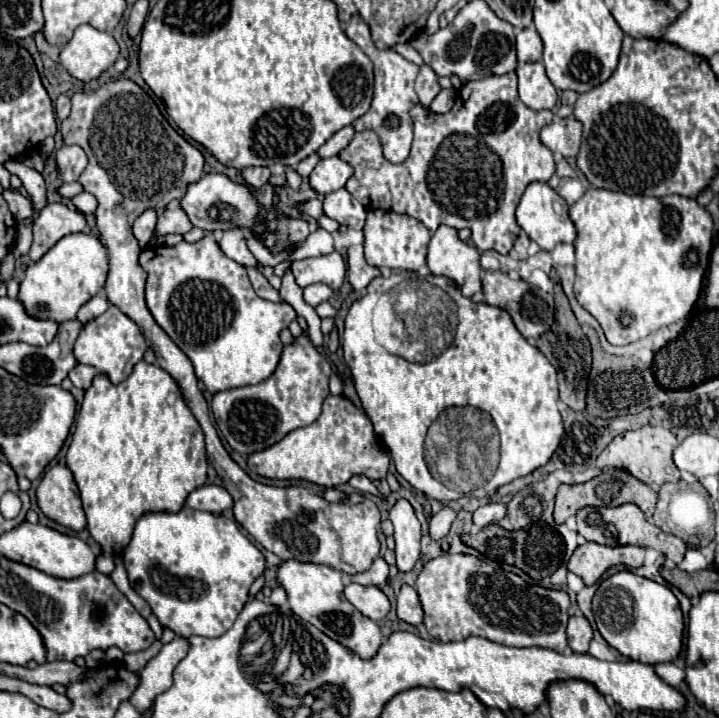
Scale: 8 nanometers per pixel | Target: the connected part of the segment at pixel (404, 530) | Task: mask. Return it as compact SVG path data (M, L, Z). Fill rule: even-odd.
M399 499L389 511L389 519L395 527L395 557L397 569L407 573L415 567L421 555L421 523L409 501Z

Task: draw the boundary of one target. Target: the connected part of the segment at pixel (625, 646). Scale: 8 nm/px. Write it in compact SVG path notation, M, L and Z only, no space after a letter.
M619 571L601 581L593 597L593 615L603 639L627 659L647 665L671 663L683 649L685 621L677 597L669 587L631 571Z

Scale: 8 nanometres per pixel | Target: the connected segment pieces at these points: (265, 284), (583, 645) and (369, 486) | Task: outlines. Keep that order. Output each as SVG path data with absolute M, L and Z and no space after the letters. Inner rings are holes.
M249 267L247 273L249 273L249 279L251 279L251 283L253 283L253 289L255 289L255 293L257 293L259 297L263 297L263 299L267 299L267 301L273 301L273 303L285 303L285 301L281 299L279 291L275 291L275 289L269 285L269 281L267 281L257 269Z
M577 615L577 617L569 619L567 639L569 639L569 647L575 653L587 653L589 643L593 639L593 629L591 629L589 621L583 615Z
M355 475L349 480L349 485L353 487L359 493L371 493L380 498L384 498L384 496L378 491L375 485L372 483L370 479L365 477L364 475Z

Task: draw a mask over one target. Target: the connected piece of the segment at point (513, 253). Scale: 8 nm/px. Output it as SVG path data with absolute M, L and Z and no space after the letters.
M521 231L514 243L513 248L507 255L509 255L509 257L513 257L513 259L525 261L525 259L529 259L529 257L537 255L539 251L543 251L543 249L541 249L535 241L531 241L531 239L527 237L527 233Z

